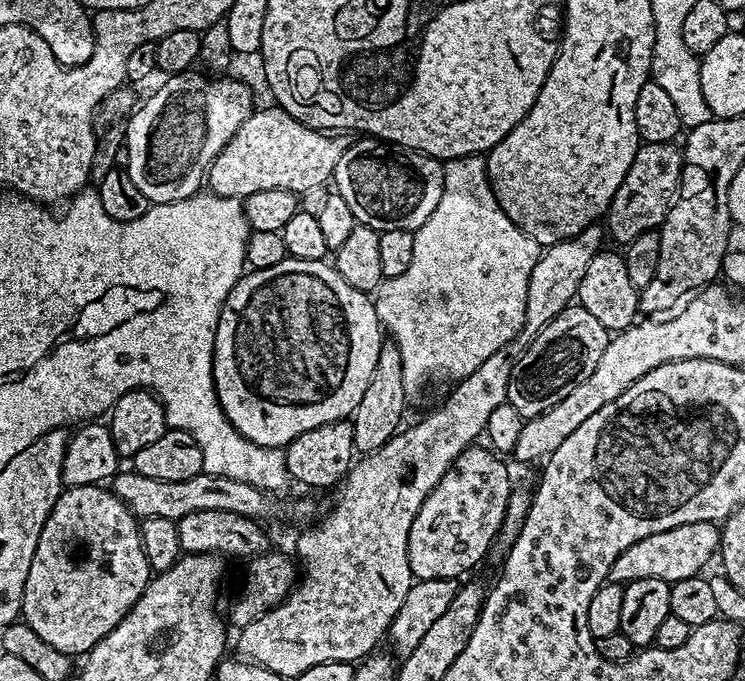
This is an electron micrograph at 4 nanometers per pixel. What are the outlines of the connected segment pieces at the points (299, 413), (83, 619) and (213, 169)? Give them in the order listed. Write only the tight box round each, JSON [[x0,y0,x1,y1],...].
[[212,258,382,449],[22,484,150,658],[206,107,353,198]]

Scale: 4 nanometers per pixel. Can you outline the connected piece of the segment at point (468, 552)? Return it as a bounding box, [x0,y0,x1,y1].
[408,446,514,580]

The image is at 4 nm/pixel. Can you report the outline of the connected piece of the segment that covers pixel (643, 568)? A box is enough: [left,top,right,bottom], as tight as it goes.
[608,520,720,585]

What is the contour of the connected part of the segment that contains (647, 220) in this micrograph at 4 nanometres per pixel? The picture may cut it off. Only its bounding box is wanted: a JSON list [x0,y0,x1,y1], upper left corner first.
[607,143,684,246]

